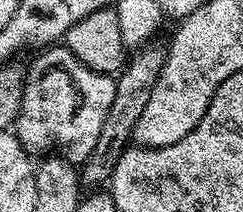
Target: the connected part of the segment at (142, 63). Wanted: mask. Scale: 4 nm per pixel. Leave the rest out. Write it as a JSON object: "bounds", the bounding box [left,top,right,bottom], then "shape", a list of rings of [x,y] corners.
{"bounds":[81,42,167,186],"shape":[[[152,42],[136,51],[123,65],[122,72],[118,73],[115,82],[113,102],[109,106],[109,114],[101,126],[101,134],[97,138],[97,146],[93,146],[93,154],[81,165],[81,180],[84,185],[103,186],[110,181],[113,170],[121,158],[121,154],[132,143],[137,122],[141,122],[141,113],[153,94],[153,86],[157,86],[157,78],[163,69],[167,57],[162,47]]]}

